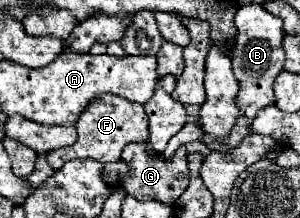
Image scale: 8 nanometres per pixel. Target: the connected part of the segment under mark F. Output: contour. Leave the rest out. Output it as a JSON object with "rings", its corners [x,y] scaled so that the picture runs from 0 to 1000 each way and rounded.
{"rings":[[[340,431],[327,450],[313,450],[300,468],[300,486],[287,486],[267,523],[267,541],[253,550],[253,606],[260,606],[260,642],[240,670],[220,679],[193,679],[180,697],[160,697],[160,752],[173,780],[200,780],[213,761],[213,743],[227,734],[280,734],[280,725],[307,725],[327,734],[340,752],[360,743],[393,743],[407,679],[433,651],[487,651],[493,642],[493,550],[487,550],[487,514],[473,477],[447,477],[427,468],[400,440],[373,440],[373,431]]]}

